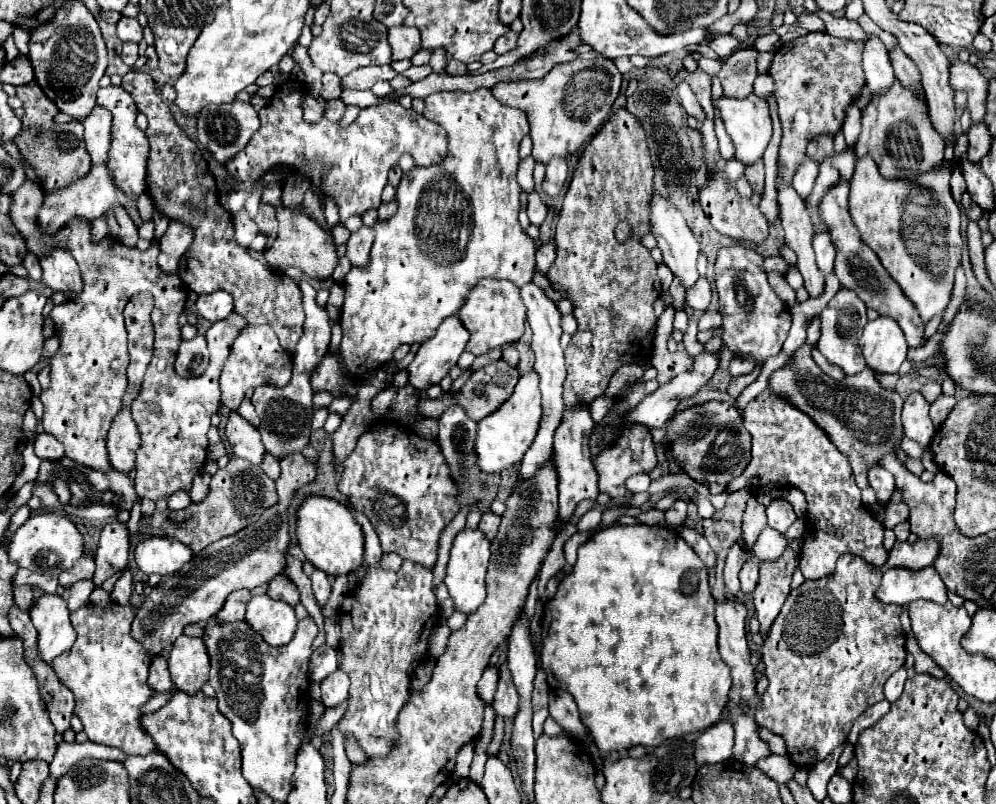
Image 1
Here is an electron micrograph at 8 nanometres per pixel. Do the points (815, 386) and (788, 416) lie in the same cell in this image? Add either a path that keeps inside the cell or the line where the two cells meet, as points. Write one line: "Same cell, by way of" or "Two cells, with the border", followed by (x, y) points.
Two cells, with the border (768, 389), (771, 391), (771, 394), (785, 399), (801, 412), (807, 413), (807, 416), (810, 416), (814, 423), (819, 425), (823, 432), (827, 433)

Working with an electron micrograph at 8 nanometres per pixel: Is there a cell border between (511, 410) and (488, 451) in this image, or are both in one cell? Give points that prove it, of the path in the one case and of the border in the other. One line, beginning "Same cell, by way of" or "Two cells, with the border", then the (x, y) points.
Same cell, by way of (500, 434)

